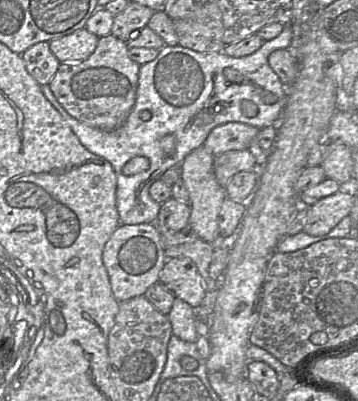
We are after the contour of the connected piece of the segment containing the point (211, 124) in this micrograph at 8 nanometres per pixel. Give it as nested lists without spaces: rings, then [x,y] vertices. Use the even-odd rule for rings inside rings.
[[[286,25],[277,37],[265,41],[254,53],[239,58],[228,56],[223,52],[197,52],[181,45],[165,45],[154,60],[140,65],[134,107],[124,124],[111,131],[104,131],[87,125],[70,115],[57,98],[47,99],[71,127],[81,144],[91,153],[106,159],[112,165],[117,178],[116,199],[120,225],[155,224],[161,204],[151,198],[149,194],[151,184],[159,180],[168,169],[180,166],[186,156],[194,149],[203,146],[213,128],[228,122],[241,122],[259,129],[278,125],[287,100],[287,89],[270,67],[268,57],[277,49],[289,48],[293,38],[292,28]],[[269,92],[277,96],[277,102],[273,104],[264,102],[264,96]],[[244,100],[250,100],[257,105],[258,113],[256,116],[247,117],[243,114],[241,105]],[[137,156],[148,158],[148,168],[134,175],[124,174],[125,165]]]

